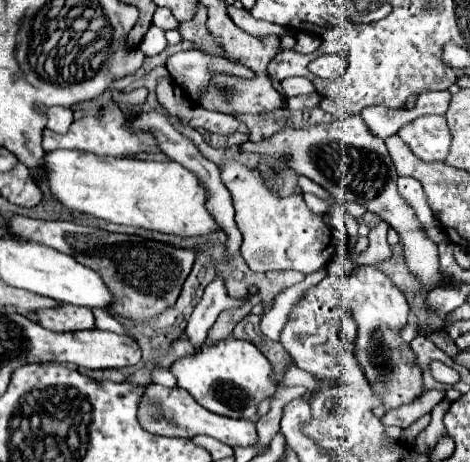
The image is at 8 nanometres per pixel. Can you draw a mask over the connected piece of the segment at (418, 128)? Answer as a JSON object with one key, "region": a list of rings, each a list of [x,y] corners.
{"region":[[[427,115],[419,117],[399,129],[401,139],[409,149],[423,161],[445,161],[449,153],[449,129],[445,127],[445,117]]]}

